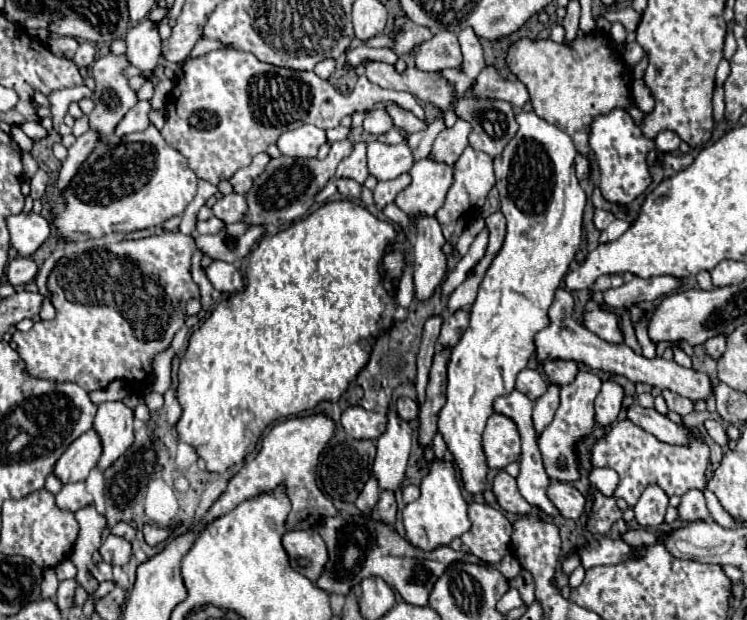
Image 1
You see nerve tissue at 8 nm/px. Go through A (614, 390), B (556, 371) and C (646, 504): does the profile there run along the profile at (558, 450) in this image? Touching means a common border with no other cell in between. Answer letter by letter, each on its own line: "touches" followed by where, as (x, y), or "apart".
A: touches (595, 398)
B: touches (570, 381)
C: apart

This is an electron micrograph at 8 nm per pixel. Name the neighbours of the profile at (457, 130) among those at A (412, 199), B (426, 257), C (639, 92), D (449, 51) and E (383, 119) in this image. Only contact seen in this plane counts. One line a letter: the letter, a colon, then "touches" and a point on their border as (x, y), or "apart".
A: touches (441, 160)
B: apart
C: apart
D: apart
E: apart

